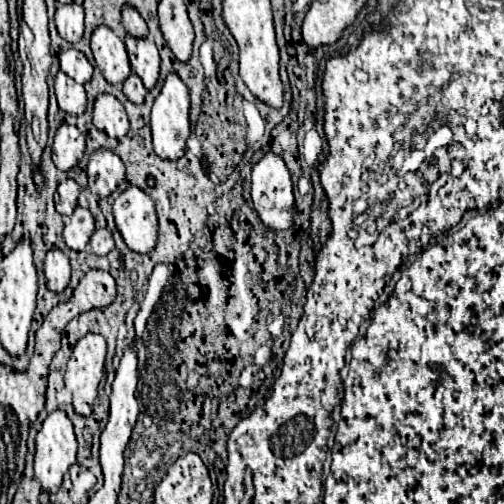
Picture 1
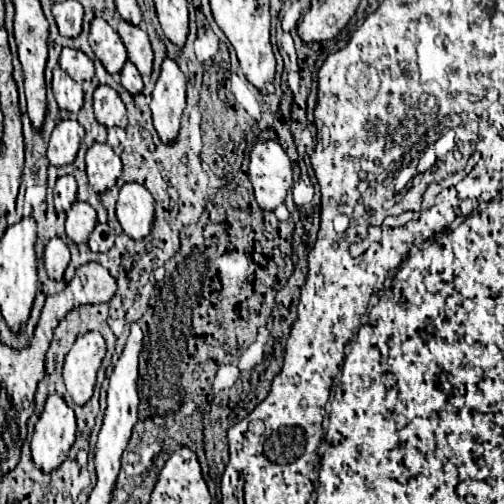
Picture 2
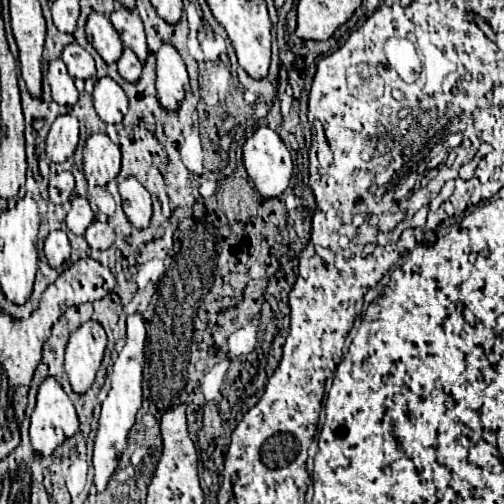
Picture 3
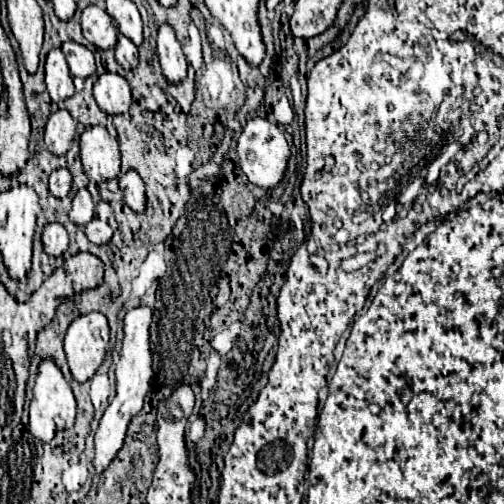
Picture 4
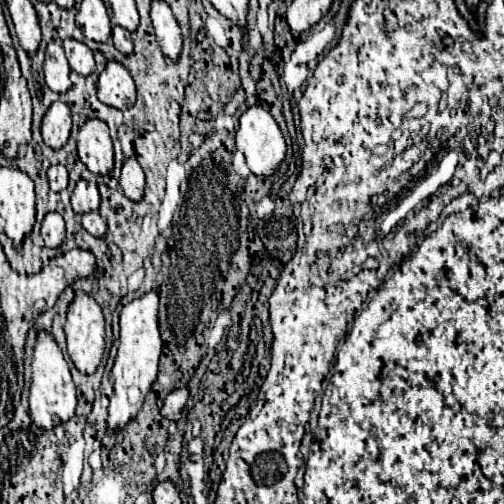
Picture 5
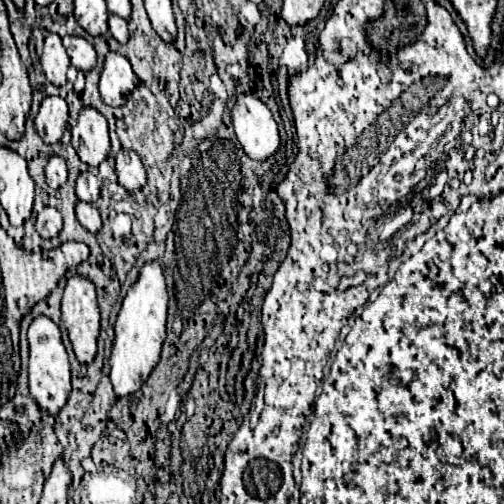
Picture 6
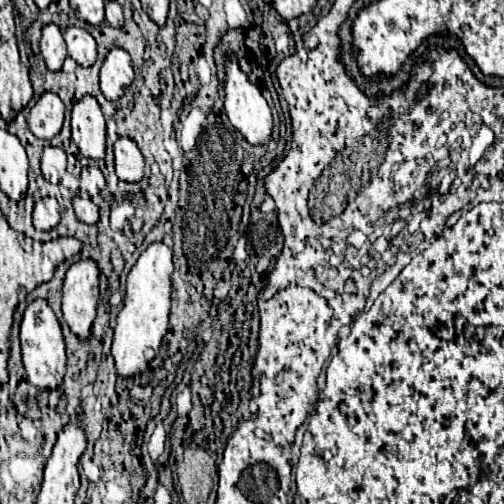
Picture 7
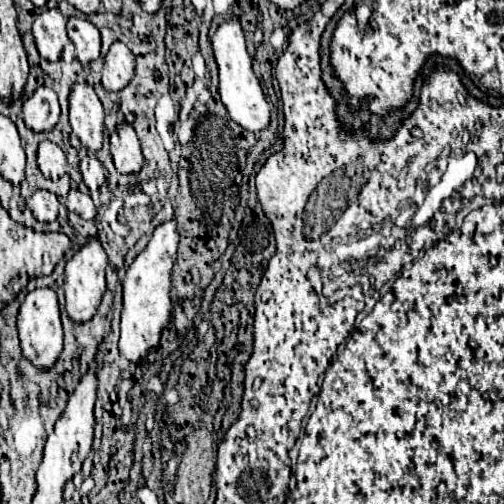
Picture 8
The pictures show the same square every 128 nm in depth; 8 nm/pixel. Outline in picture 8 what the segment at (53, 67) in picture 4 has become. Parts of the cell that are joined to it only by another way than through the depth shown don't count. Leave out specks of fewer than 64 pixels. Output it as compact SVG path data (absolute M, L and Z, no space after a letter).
M48 10L36 18L32 34L40 56L50 62L56 62L62 54L62 48L68 44L66 18L58 10Z

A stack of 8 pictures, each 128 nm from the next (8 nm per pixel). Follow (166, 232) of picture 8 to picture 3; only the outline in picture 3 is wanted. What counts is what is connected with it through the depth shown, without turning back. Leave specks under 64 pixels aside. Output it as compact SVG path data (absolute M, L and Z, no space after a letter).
M140 314L128 316L128 336L122 352L118 354L112 370L112 386L108 398L102 402L102 416L98 422L98 432L94 440L94 486L98 492L106 490L110 476L118 468L118 460L126 448L126 438L130 428L134 426L134 418L138 408L142 406L142 368L144 368L144 340L146 330Z

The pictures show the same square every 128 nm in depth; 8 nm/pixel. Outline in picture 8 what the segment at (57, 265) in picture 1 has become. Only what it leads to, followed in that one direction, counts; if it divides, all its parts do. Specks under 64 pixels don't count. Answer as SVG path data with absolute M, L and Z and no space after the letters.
M38 190L28 202L38 222L54 222L58 218L58 198L48 190Z

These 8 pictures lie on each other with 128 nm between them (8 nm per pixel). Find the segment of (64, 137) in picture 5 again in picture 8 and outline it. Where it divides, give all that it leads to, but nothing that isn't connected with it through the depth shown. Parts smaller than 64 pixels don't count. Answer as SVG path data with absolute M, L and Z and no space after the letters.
M40 86L22 106L24 124L34 132L50 132L60 118L58 96L52 88Z

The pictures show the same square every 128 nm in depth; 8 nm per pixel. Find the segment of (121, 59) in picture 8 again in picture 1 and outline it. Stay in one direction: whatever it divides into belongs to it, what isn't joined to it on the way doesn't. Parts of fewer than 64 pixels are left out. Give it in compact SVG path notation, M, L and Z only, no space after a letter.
M100 94L96 98L92 122L100 132L106 132L110 138L118 138L130 128L124 106L112 94Z

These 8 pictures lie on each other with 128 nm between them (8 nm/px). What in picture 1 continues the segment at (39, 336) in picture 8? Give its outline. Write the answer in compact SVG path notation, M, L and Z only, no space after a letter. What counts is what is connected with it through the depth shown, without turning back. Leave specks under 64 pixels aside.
M54 410L44 420L36 436L34 472L46 492L56 492L64 474L76 462L78 442L70 418L62 410Z

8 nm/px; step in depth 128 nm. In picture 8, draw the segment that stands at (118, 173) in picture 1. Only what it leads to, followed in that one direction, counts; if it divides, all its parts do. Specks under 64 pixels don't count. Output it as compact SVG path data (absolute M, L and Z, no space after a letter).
M76 84L70 94L70 124L82 146L90 152L102 148L104 138L104 108L94 88Z

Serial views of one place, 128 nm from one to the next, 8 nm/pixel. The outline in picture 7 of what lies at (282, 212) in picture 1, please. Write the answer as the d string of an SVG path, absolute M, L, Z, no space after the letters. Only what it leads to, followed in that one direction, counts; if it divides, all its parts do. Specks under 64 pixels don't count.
M228 60L226 62L226 102L224 102L224 108L226 108L226 114L228 114L228 120L230 124L244 136L244 140L248 140L248 144L252 146L262 146L266 144L270 138L272 138L272 112L270 112L270 106L268 102L264 100L262 92L248 82L246 74L240 70L238 62L234 60Z

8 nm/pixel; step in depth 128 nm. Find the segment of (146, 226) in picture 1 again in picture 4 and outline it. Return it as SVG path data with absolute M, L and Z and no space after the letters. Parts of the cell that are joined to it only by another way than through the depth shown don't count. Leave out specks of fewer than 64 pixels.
M128 170L124 176L120 176L120 190L124 194L124 202L136 214L142 214L146 208L146 194L144 194L144 182L138 176L138 172Z

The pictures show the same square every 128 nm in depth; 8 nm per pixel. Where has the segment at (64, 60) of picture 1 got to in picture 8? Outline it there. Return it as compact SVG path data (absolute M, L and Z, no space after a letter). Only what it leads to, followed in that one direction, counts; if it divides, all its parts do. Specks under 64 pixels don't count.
M86 18L68 20L68 36L76 46L76 58L82 64L90 64L100 56L100 32Z

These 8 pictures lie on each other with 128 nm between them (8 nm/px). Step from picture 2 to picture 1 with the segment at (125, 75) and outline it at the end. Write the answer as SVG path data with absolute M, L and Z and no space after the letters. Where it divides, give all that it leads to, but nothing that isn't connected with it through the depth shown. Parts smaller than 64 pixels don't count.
M130 74L130 78L124 82L124 94L126 94L126 98L128 98L130 102L142 104L144 98L146 98L146 94L148 94L148 90L144 88L142 80L140 80L136 74Z

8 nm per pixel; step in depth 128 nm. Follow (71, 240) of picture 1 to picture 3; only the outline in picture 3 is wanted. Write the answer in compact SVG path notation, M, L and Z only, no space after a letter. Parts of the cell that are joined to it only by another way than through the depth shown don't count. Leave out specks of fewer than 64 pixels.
M74 198L70 204L70 210L68 210L68 216L66 216L68 228L76 236L84 236L88 224L92 224L92 220L94 220L94 212L92 212L88 200L86 198Z

